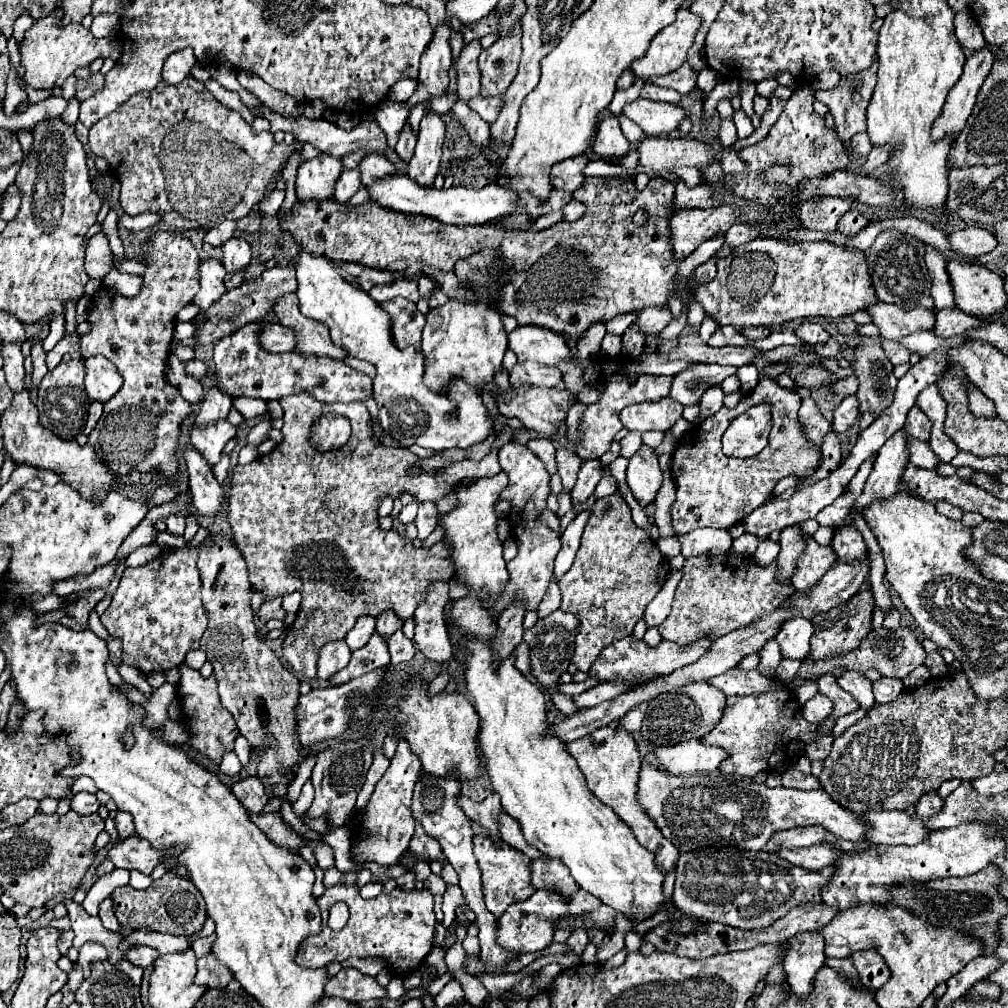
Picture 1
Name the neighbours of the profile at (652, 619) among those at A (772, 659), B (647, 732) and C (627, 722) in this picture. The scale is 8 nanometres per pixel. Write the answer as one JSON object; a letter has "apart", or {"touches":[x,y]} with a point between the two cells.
{"A":"apart","B":"apart","C":"apart"}

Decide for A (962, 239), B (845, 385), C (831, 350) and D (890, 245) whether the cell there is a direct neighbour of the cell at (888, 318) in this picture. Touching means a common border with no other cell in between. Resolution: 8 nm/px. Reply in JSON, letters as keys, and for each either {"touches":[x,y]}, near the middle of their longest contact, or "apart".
{"A":"apart","B":"apart","C":"apart","D":{"touches":[904,307]}}

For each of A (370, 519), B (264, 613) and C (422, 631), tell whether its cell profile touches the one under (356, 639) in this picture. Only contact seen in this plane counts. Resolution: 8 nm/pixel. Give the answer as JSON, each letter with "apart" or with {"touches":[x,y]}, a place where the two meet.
{"A":{"touches":[356,621]},"B":"apart","C":"apart"}

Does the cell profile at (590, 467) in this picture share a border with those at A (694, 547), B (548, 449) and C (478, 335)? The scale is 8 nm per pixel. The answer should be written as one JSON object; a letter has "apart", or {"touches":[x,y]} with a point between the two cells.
{"A":"apart","B":"apart","C":"apart"}

